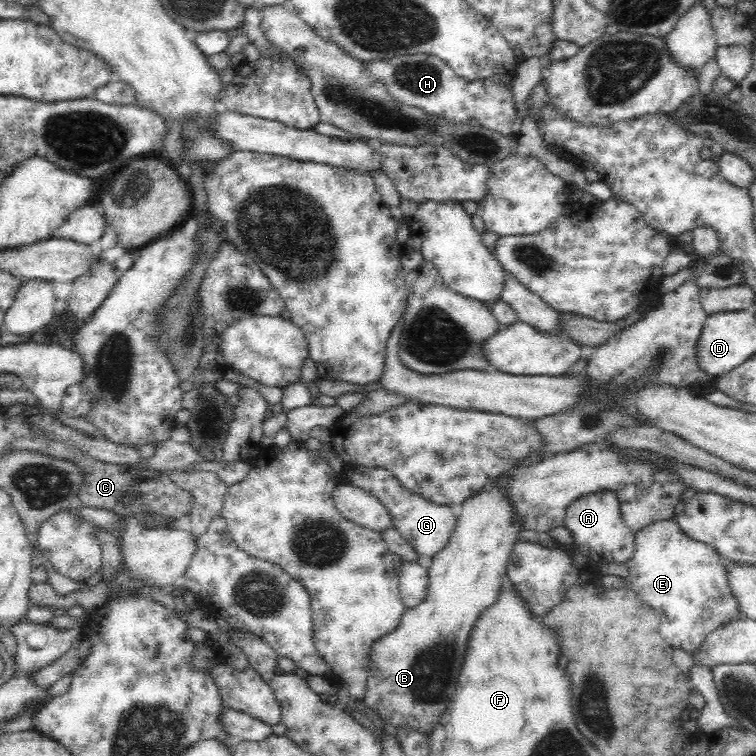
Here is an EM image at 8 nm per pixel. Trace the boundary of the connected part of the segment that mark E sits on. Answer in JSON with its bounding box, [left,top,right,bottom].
[624,518,740,655]

